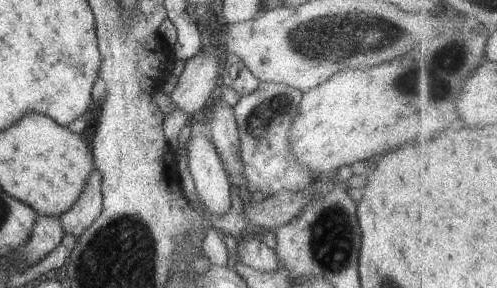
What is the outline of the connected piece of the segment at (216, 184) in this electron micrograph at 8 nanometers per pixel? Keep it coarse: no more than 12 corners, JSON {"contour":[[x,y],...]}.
{"contour":[[204,124],[191,125],[185,154],[197,197],[216,216],[231,184]]}

